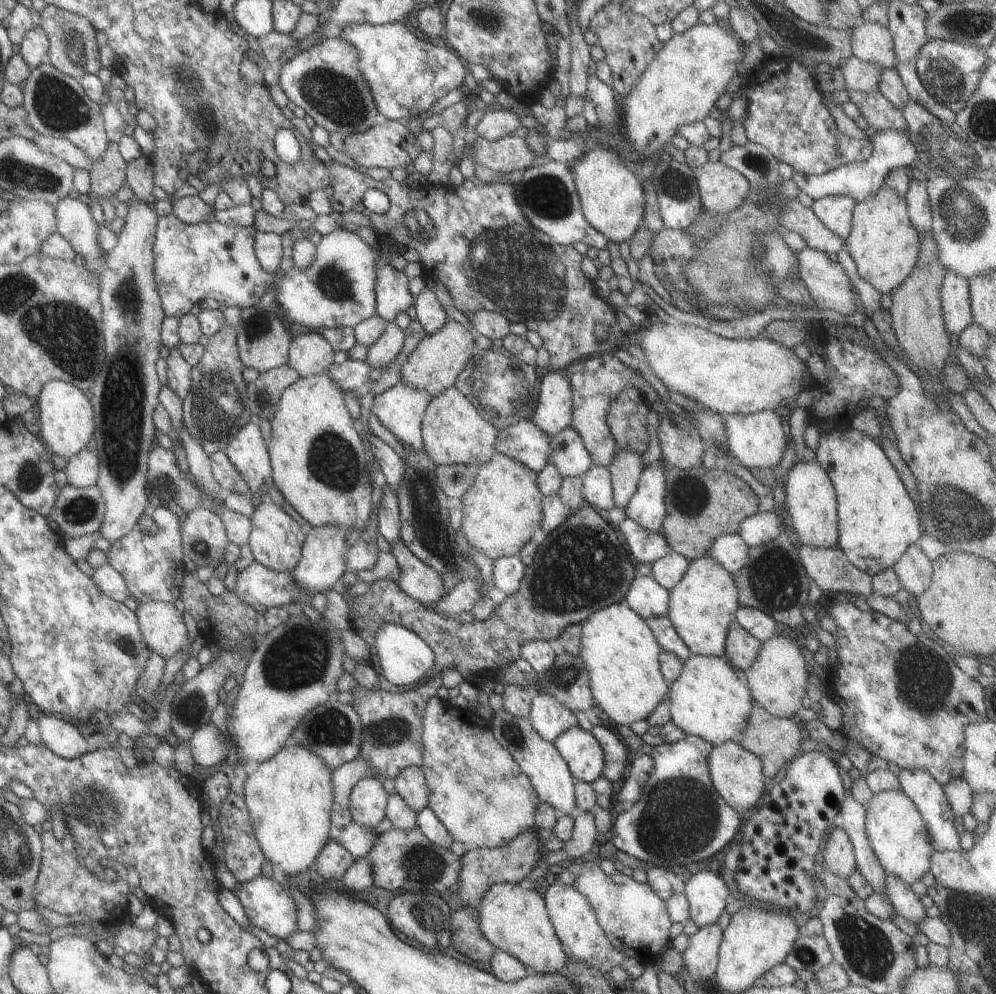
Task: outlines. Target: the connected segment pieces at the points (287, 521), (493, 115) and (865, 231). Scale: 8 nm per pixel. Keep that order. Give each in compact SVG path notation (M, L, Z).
M266 499L261 500L248 519L250 533L246 545L251 551L254 562L277 572L290 571L299 560L305 536L299 524L291 519L281 506Z
M500 106L488 107L474 126L477 137L494 141L512 132L520 126L517 115Z
M881 186L867 200L855 204L850 223L843 246L857 274L881 294L898 287L909 276L920 247L920 234L910 223L904 197Z

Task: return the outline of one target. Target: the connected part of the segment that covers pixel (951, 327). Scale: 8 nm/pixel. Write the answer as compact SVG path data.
M947 271L940 284L939 300L946 331L960 332L972 322L968 280Z

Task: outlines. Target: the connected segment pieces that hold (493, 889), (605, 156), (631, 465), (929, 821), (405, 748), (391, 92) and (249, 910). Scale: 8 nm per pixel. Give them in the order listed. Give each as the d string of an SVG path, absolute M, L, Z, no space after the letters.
M495 883L488 886L477 906L481 934L493 945L494 950L510 954L537 974L557 973L566 963L561 943L548 919L544 900L533 889L523 889L518 884Z
M593 142L572 167L580 209L587 224L611 242L629 240L644 213L644 192L635 174L623 165L623 159L611 148Z
M617 446L607 466L615 507L624 508L629 498L633 496L642 470L641 455L639 451Z
M900 768L896 776L899 789L915 805L926 828L928 841L934 850L959 849L959 841L953 811L943 792L943 785L938 783L925 769Z
M440 675L427 677L412 689L403 692L367 690L361 686L351 690L353 702L350 705L359 717L361 735L360 754L355 759L361 759L368 764L372 770L369 776L377 780L394 779L406 766L420 766L422 716L427 699L435 695L437 689L442 686Z
M404 20L384 25L347 25L338 37L354 47L359 72L384 119L405 122L410 116L429 110L445 94L458 88L467 74L462 60L452 50L433 46Z
M259 876L251 881L238 883L232 893L239 900L242 911L245 913L250 926L257 926L271 936L284 940L289 933L296 929L296 908L294 905L294 895L281 886L271 877Z

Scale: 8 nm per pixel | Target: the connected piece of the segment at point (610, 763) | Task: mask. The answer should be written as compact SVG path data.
M593 725L589 730L591 736L599 743L604 756L601 775L609 782L618 784L622 780L630 759L630 752L623 747L619 738L604 727Z

